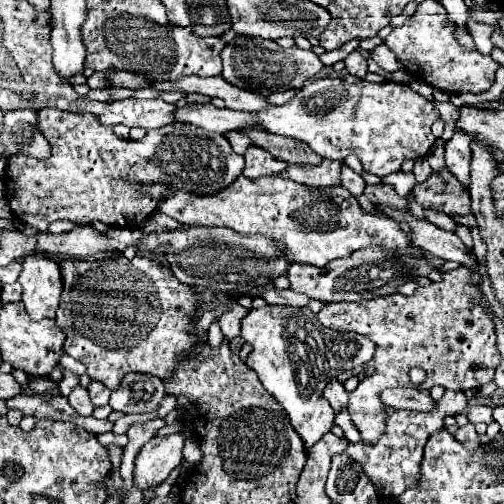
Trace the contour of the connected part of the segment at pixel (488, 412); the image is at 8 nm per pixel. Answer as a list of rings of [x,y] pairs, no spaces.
[[[474,405],[468,409],[466,413],[468,421],[470,423],[490,423],[492,421],[492,407],[486,407],[486,405]]]

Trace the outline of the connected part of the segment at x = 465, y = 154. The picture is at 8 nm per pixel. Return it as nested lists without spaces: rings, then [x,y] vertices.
[[[456,133],[446,143],[446,169],[460,181],[464,189],[470,187],[470,157],[472,157],[470,141],[472,139],[468,139],[468,135]]]

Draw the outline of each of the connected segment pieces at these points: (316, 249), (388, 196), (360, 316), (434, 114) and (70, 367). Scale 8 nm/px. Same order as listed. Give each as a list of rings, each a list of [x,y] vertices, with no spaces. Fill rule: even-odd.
[[[240,177],[232,187],[220,191],[220,195],[208,195],[208,199],[196,199],[196,195],[174,191],[160,203],[158,211],[188,227],[228,227],[242,235],[260,233],[282,243],[292,243],[286,245],[286,255],[296,263],[310,263],[316,267],[324,267],[332,259],[348,257],[352,251],[366,247],[380,247],[384,251],[402,251],[410,247],[410,239],[396,221],[366,213],[356,197],[342,185],[312,189],[282,177],[254,181]]]
[[[378,183],[378,185],[366,185],[364,195],[372,201],[372,203],[392,203],[394,207],[400,207],[404,211],[408,211],[408,203],[404,197],[400,197],[392,185],[386,183]]]
[[[458,267],[442,273],[440,283],[430,283],[428,287],[420,285],[410,297],[392,293],[370,301],[328,303],[316,313],[324,327],[332,331],[356,331],[376,343],[372,359],[374,373],[364,377],[350,393],[346,407],[362,439],[376,441],[384,429],[380,393],[388,387],[430,389],[440,385],[444,389],[468,391],[480,389],[494,379],[499,365],[494,323],[476,301],[478,291],[468,283],[470,277],[468,267]],[[412,367],[422,367],[426,371],[426,381],[422,385],[410,381],[408,373]]]
[[[332,77],[310,81],[298,89],[288,103],[256,113],[218,109],[212,103],[188,103],[176,111],[176,121],[190,123],[212,133],[260,127],[274,135],[298,139],[322,159],[344,159],[354,153],[364,171],[376,173],[378,177],[400,171],[404,159],[426,157],[434,145],[430,127],[438,117],[438,109],[406,85],[394,81],[360,81],[356,85],[348,85],[342,79]]]
[[[62,355],[62,359],[60,359],[60,365],[62,365],[62,369],[64,371],[70,371],[70,373],[76,373],[78,377],[80,375],[84,375],[84,365],[80,365],[76,359],[72,359],[70,355]]]

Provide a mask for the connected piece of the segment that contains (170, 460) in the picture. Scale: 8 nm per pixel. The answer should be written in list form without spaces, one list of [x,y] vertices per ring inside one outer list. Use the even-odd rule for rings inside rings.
[[[184,433],[168,437],[156,435],[144,445],[144,449],[140,449],[134,461],[134,485],[140,491],[158,487],[168,479],[172,469],[182,463],[184,439]]]

